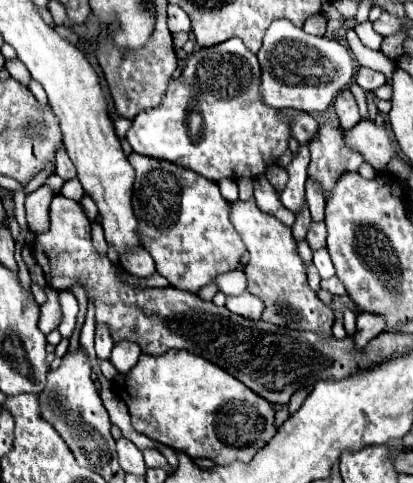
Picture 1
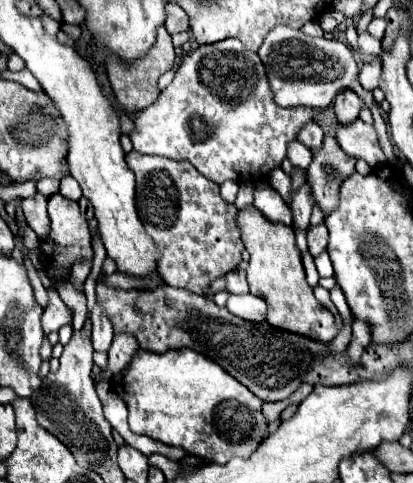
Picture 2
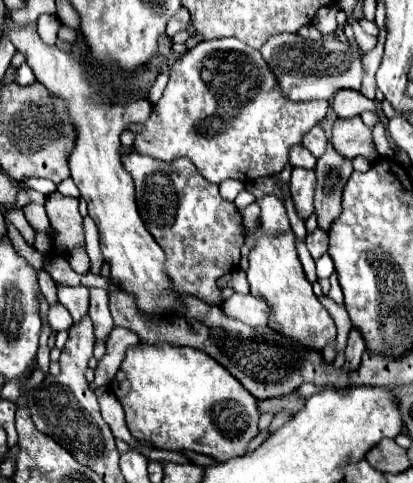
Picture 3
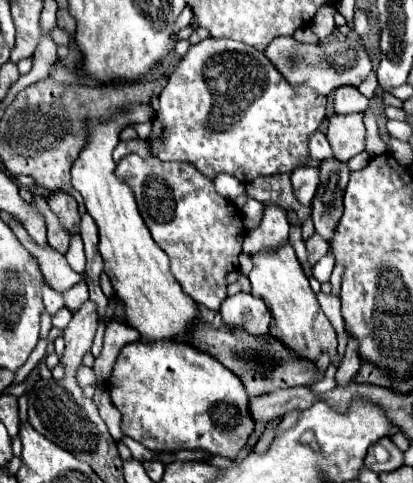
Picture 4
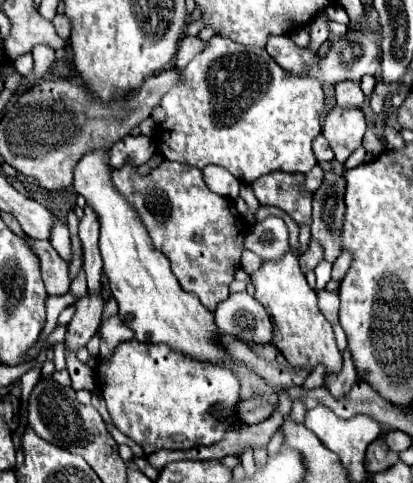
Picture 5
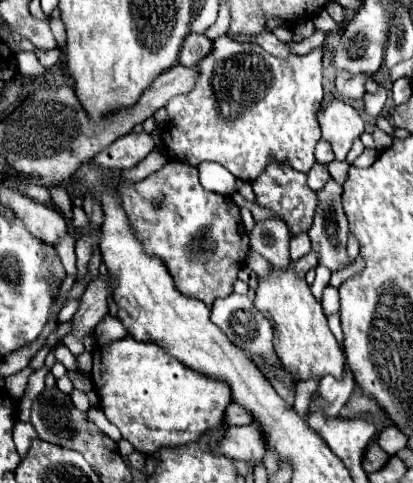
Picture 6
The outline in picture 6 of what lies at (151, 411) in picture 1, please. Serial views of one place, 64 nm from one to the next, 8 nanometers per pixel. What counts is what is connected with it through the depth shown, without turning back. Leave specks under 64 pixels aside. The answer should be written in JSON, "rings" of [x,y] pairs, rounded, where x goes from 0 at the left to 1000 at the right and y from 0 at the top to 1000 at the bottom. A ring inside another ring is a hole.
{"rings":[[[320,696],[300,704],[271,708],[262,716],[228,720],[228,762],[223,787],[242,820],[242,845],[257,865],[286,882],[295,903],[315,911],[315,919],[339,940],[373,940],[387,928],[421,928],[479,915],[508,890],[542,882],[547,841],[562,836],[562,816],[547,787],[518,787],[508,778],[465,770],[455,758],[436,754],[421,737],[407,737],[397,720],[373,708],[329,708]]]}

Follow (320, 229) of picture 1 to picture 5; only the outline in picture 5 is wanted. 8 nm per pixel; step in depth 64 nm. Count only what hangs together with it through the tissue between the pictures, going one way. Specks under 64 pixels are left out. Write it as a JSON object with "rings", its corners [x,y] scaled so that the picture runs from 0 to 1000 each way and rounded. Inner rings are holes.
{"rings":[[[751,497],[746,518],[726,530],[726,555],[731,555],[736,563],[751,563],[751,559],[765,555],[765,547],[770,547],[780,534],[785,534],[785,518],[775,513],[775,505],[770,505],[765,497]]]}

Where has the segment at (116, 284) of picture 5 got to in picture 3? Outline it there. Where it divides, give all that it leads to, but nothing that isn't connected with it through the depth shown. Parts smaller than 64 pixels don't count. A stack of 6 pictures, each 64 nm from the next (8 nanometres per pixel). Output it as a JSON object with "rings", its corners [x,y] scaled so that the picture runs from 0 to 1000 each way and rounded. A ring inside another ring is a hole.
{"rings":[[[10,33],[5,70],[63,116],[63,133],[77,141],[87,166],[126,190],[126,199],[155,207],[165,240],[184,269],[184,298],[169,319],[174,369],[213,418],[213,443],[242,476],[242,513],[252,538],[266,547],[266,571],[291,584],[295,600],[329,613],[329,629],[344,646],[373,654],[421,638],[421,596],[397,563],[397,518],[373,501],[354,476],[324,414],[324,373],[295,344],[291,277],[315,253],[349,253],[368,228],[363,211],[329,207],[310,215],[257,215],[213,166],[203,137],[140,95],[116,95],[97,83],[87,50],[44,54],[24,33]]]}

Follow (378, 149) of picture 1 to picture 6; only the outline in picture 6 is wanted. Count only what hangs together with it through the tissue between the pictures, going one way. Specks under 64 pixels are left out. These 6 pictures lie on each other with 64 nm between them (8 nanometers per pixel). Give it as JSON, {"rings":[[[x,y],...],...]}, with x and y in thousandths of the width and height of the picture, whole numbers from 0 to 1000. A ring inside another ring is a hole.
{"rings":[[[804,207],[785,228],[775,228],[770,253],[780,265],[780,286],[799,294],[814,331],[838,331],[857,290],[881,277],[881,248],[872,232],[828,207]]]}

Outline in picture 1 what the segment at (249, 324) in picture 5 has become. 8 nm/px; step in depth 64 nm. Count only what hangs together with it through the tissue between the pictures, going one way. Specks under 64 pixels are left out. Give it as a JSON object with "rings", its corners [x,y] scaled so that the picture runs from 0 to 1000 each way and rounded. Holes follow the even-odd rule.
{"rings":[[[591,605],[581,613],[552,613],[547,617],[547,638],[576,654],[605,658],[605,663],[630,663],[630,650],[639,642],[639,629],[630,617],[610,613],[605,605]]]}

